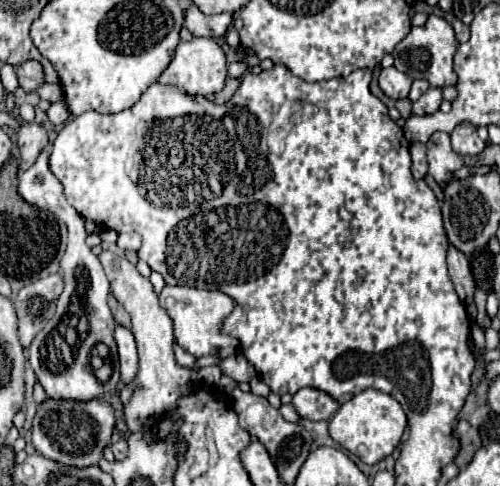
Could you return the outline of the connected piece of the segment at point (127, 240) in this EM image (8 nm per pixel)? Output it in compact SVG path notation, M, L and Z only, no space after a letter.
M131 232L131 234L119 234L117 246L119 246L121 250L139 250L139 246L141 246L141 236L135 234L135 232Z

